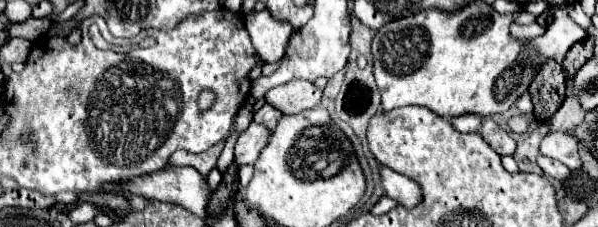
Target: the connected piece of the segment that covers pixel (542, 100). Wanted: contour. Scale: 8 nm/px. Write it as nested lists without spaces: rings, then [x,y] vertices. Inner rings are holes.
[[[553,59],[545,61],[545,65],[529,87],[535,117],[539,121],[549,121],[561,107],[561,103],[565,101],[565,83],[567,79],[563,75],[563,67]]]

